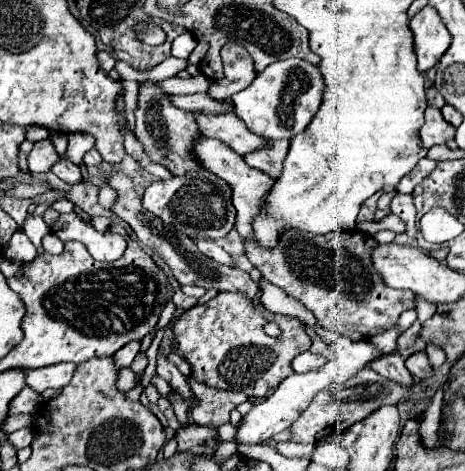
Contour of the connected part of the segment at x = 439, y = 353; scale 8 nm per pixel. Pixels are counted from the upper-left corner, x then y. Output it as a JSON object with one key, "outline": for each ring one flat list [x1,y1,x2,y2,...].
{"outline":[[427,343,427,349,425,349,425,351,427,351,429,361,431,361,431,365,433,365,433,367,441,367,441,365,445,363,445,353,443,353,443,349,441,349,441,347]]}

